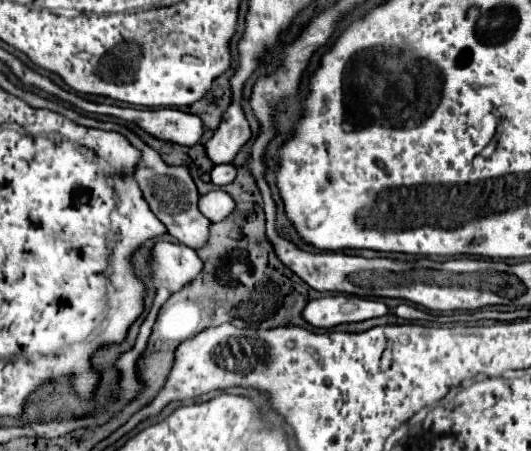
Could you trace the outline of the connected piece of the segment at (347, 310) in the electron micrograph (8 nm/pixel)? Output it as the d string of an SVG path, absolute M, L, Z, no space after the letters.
M349 294L323 296L311 300L303 310L303 318L315 328L331 328L347 322L361 322L387 314L389 308L381 300L363 300Z

